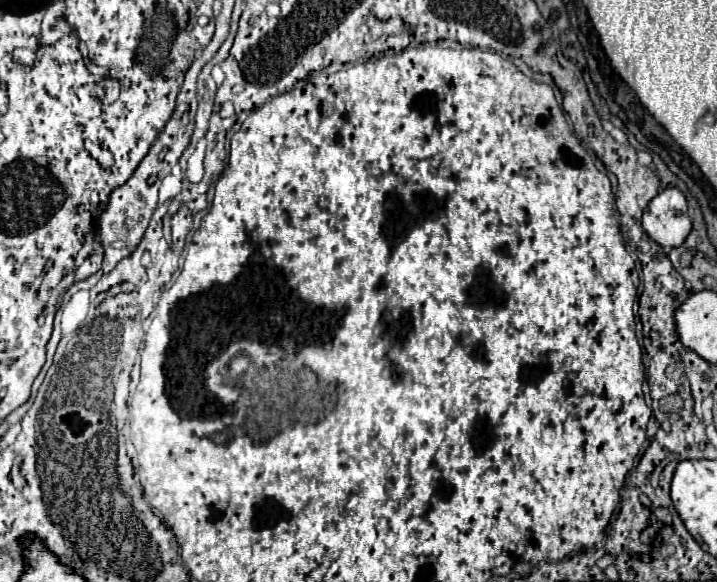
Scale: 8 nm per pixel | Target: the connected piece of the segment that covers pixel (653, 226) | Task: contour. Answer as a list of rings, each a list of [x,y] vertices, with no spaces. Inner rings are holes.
[[[666,188],[648,204],[642,216],[642,228],[668,252],[676,246],[682,246],[684,238],[692,230],[686,210],[688,204],[684,194],[678,188]]]

